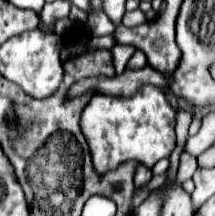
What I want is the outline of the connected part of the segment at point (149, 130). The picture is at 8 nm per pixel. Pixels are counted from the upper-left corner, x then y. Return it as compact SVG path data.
M150 83L140 85L134 97L113 97L95 94L82 113L82 129L92 149L92 159L98 173L114 169L122 161L138 161L152 167L156 161L170 157L176 147L176 113L168 105L164 93Z

